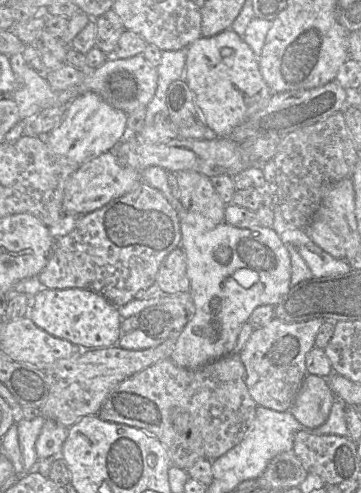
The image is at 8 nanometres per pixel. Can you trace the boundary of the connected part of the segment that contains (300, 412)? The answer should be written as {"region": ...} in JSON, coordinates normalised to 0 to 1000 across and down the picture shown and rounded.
{"region":[[[850,757],[801,832],[825,856],[864,872],[906,852],[925,805],[909,767]]]}

